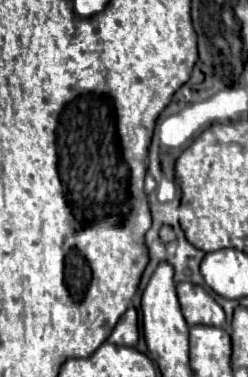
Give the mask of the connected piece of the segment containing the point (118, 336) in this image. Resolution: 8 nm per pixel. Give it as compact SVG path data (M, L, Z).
M129 307L119 323L115 325L111 337L109 337L109 343L115 343L115 345L127 345L127 347L135 347L137 345L137 339L139 339L139 325L137 325L137 311L135 307Z

